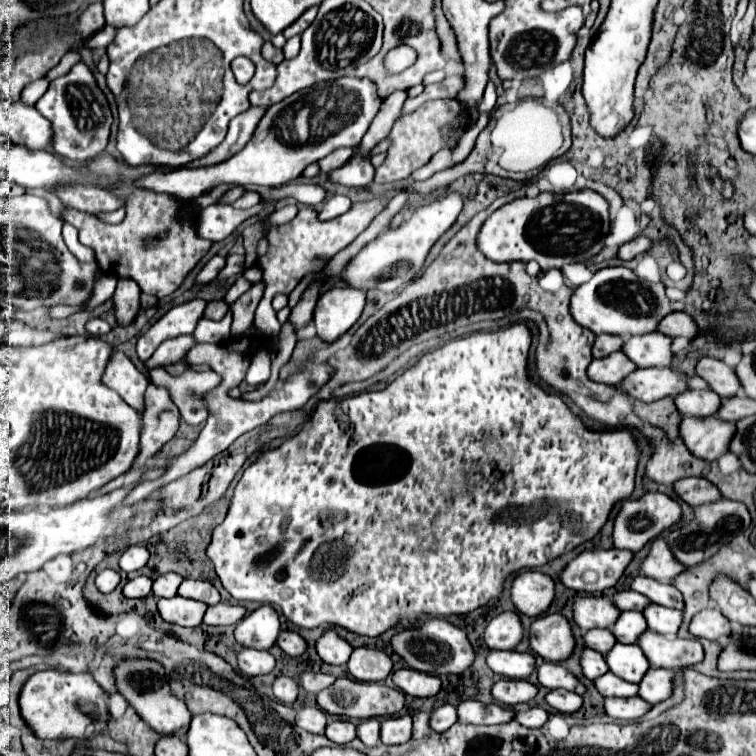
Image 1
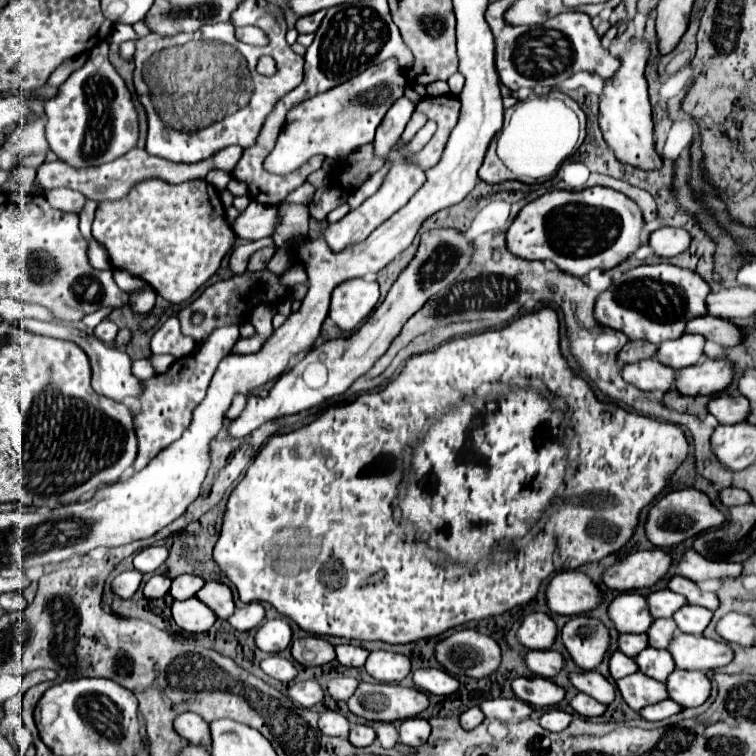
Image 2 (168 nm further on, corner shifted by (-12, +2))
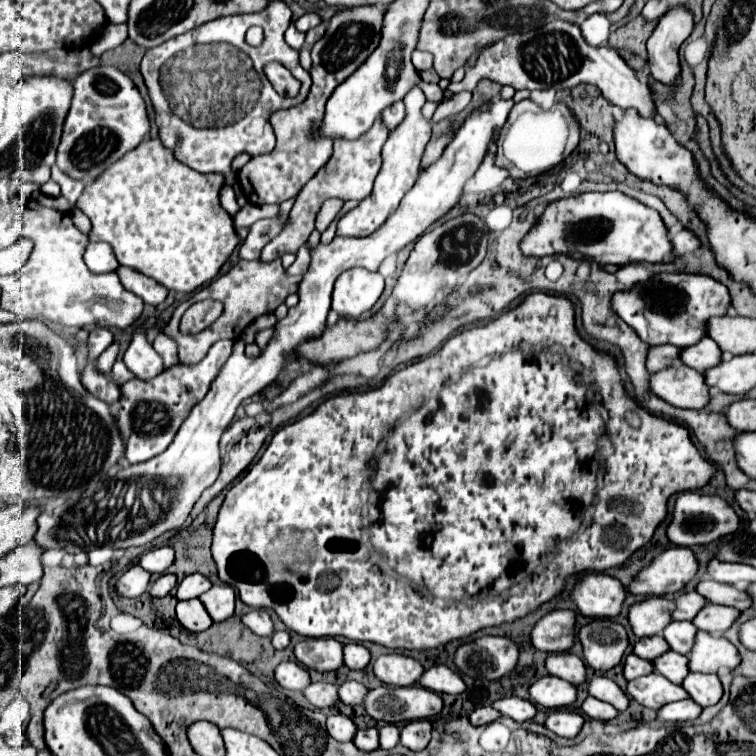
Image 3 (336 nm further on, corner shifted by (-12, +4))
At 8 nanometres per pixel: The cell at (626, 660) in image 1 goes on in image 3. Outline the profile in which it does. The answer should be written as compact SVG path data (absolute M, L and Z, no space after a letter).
M666 652L660 658L654 660L656 672L660 672L662 676L666 676L670 682L674 684L682 684L684 676L688 676L688 658L678 654L678 652Z

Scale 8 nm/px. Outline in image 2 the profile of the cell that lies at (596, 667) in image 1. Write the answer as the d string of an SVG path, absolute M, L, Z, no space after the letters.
M618 650L610 656L610 664L608 664L608 666L610 666L610 674L612 674L614 680L624 678L624 676L628 676L628 674L632 674L632 672L638 670L634 658L628 658L628 656L624 656L624 654L618 652Z

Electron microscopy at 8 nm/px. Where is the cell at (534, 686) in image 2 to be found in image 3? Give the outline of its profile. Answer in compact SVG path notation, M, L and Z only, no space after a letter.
M544 676L530 686L530 698L544 708L560 708L576 702L576 686L558 676Z

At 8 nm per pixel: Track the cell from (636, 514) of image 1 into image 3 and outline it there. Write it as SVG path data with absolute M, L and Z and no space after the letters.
M682 492L676 500L674 518L668 526L668 538L678 546L704 546L720 540L722 536L734 534L740 528L740 518L734 508L720 496L704 496L698 492Z

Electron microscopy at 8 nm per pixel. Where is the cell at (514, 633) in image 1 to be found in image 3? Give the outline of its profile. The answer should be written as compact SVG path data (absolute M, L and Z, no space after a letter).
M554 610L534 626L532 644L534 648L548 654L568 652L576 640L574 626L576 626L574 610Z

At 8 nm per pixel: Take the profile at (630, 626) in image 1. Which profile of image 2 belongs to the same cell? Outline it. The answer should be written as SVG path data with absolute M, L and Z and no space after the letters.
M656 618L646 632L648 644L652 648L666 648L668 642L672 640L674 630L676 630L676 624L672 618Z

